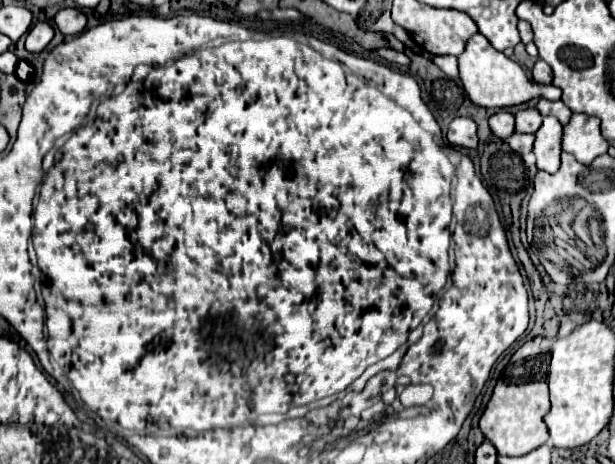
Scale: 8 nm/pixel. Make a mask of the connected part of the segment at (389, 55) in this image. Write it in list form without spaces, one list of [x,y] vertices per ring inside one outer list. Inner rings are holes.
[[[380,48],[380,50],[378,50],[378,56],[384,58],[386,62],[390,62],[390,64],[402,64],[402,66],[406,66],[406,64],[410,62],[404,52],[396,52],[396,50],[392,50],[392,48]]]

